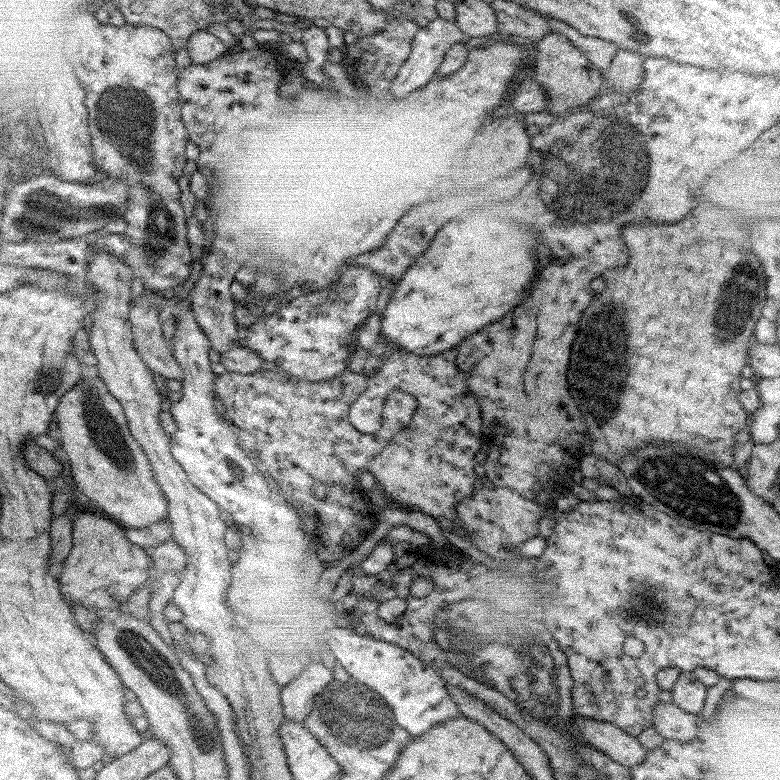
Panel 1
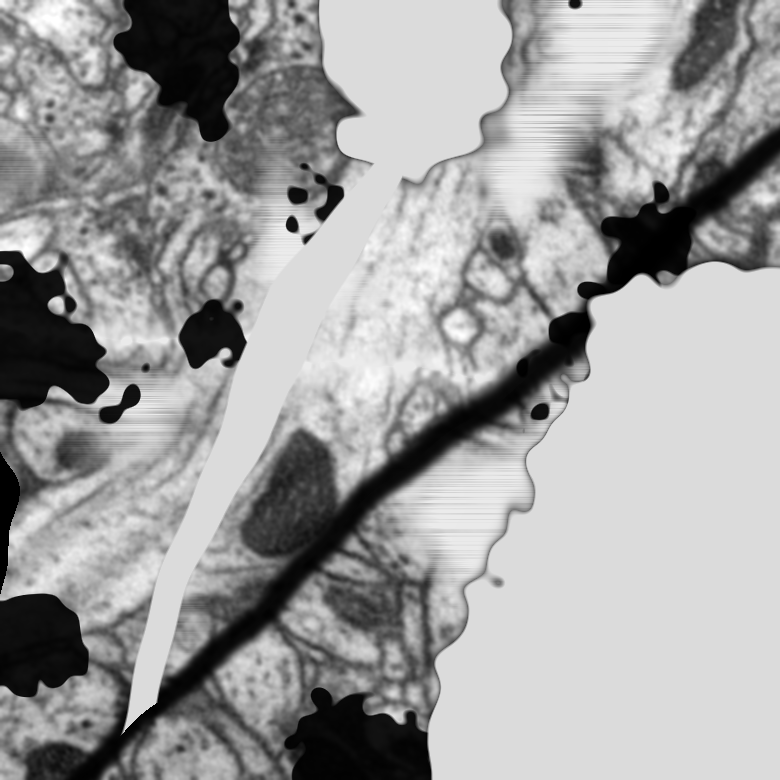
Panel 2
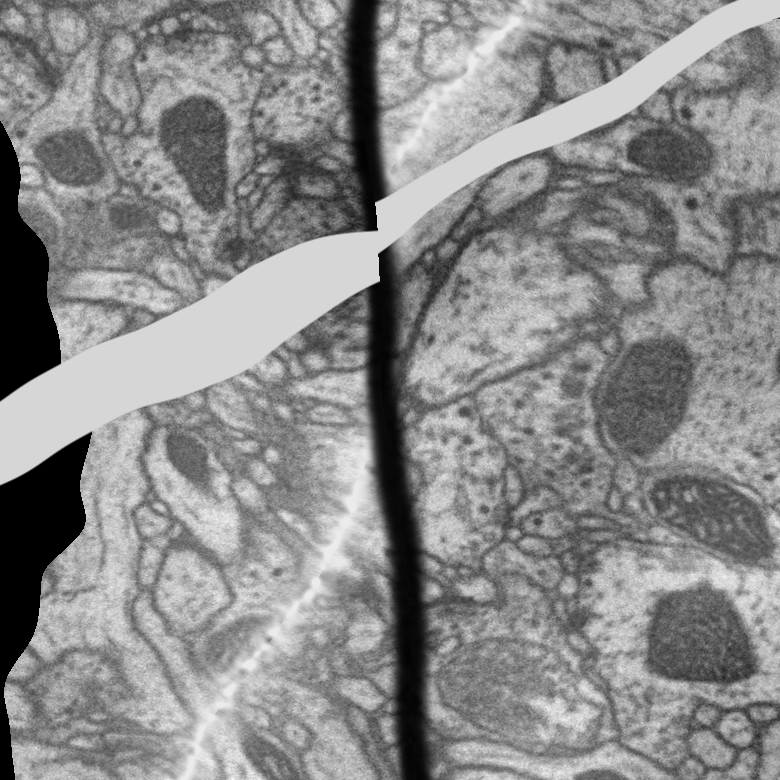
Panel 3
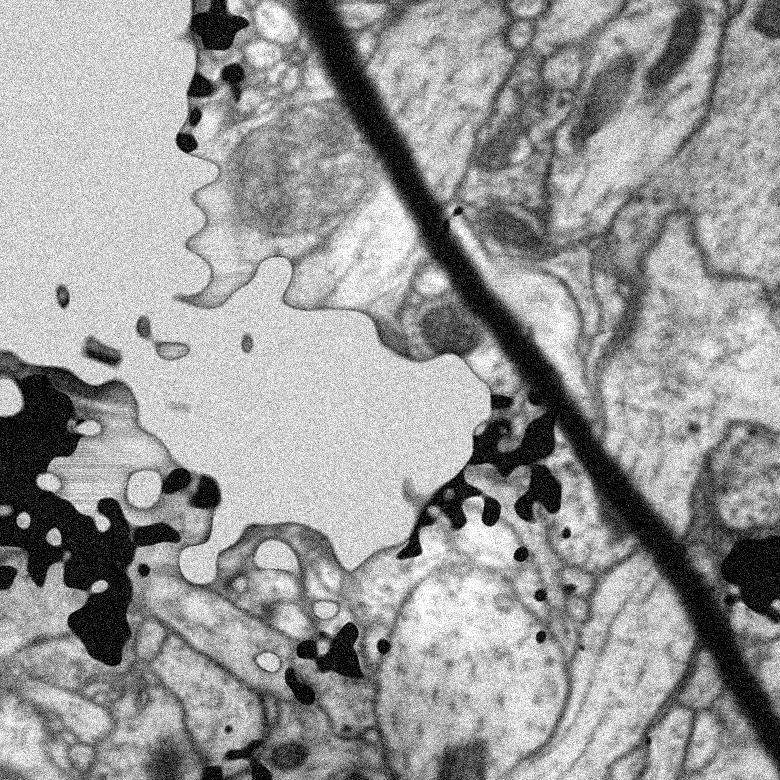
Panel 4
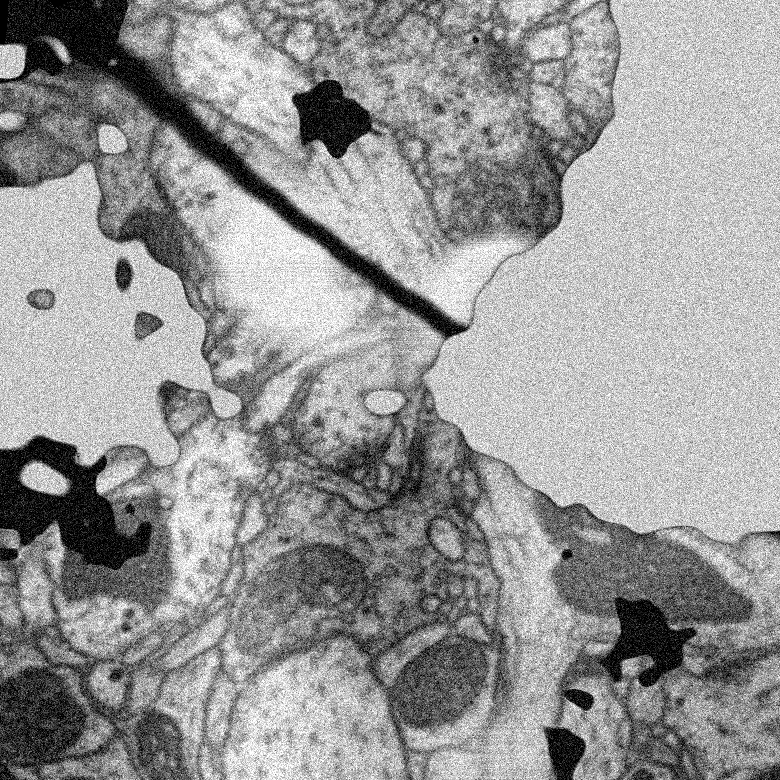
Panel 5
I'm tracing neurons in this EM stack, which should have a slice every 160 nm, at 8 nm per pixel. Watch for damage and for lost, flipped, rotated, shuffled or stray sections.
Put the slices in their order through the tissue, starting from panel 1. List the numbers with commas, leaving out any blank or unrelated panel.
1, 3, 5, 2, 4

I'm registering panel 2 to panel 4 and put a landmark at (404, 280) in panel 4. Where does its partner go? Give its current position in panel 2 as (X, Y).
(441, 259)

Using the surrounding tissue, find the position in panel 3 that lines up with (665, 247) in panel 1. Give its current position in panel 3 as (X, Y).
(712, 315)

